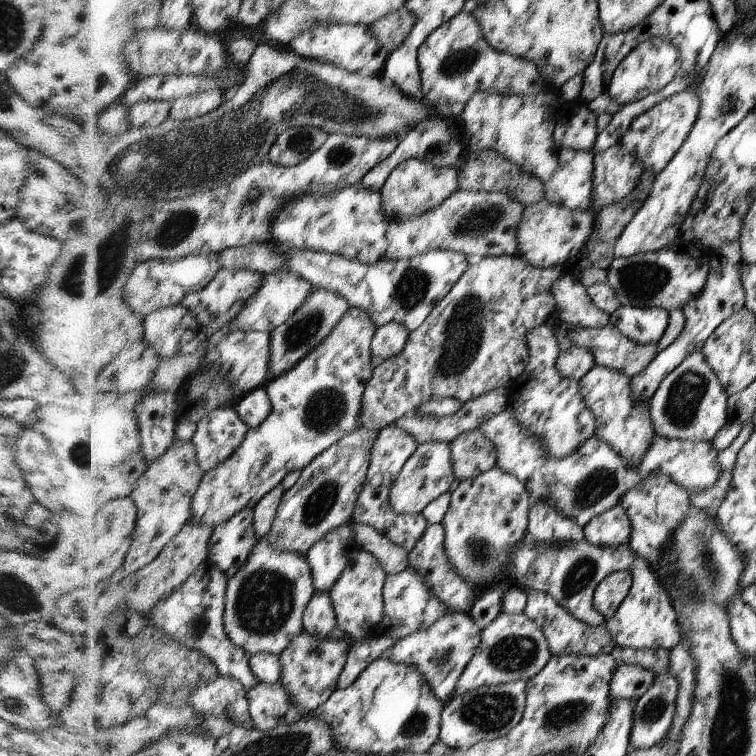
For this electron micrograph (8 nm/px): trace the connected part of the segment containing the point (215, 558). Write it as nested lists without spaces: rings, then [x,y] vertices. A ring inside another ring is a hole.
[[[246,508],[213,532],[210,561],[217,563],[232,579],[245,567],[259,542],[255,528],[255,510]]]

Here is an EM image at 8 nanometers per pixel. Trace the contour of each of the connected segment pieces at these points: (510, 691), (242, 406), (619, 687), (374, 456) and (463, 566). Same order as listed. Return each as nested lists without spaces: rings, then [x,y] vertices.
[[[520,680],[502,685],[482,686],[465,694],[456,695],[445,704],[441,717],[440,742],[446,749],[471,749],[478,742],[506,737],[521,723],[528,704],[526,682]]]
[[[265,386],[243,396],[236,408],[251,428],[259,428],[268,421],[274,406]]]
[[[618,664],[609,683],[609,694],[614,699],[638,700],[652,687],[654,674],[637,665]]]
[[[396,424],[386,425],[378,432],[376,445],[372,448],[366,478],[364,478],[362,490],[360,490],[359,498],[353,509],[351,522],[372,526],[380,535],[392,543],[402,546],[403,550],[410,554],[428,529],[428,522],[422,514],[398,515],[394,513],[392,504],[389,502],[389,494],[392,492],[393,482],[397,479],[398,474],[418,449],[418,443],[412,435],[401,430]]]
[[[497,465],[478,477],[461,481],[451,495],[450,508],[441,522],[445,527],[447,555],[455,569],[479,589],[478,598],[468,614],[478,627],[488,628],[502,614],[501,596],[509,585],[505,574],[505,559],[515,543],[525,538],[532,496],[526,484],[516,475],[502,471]]]

